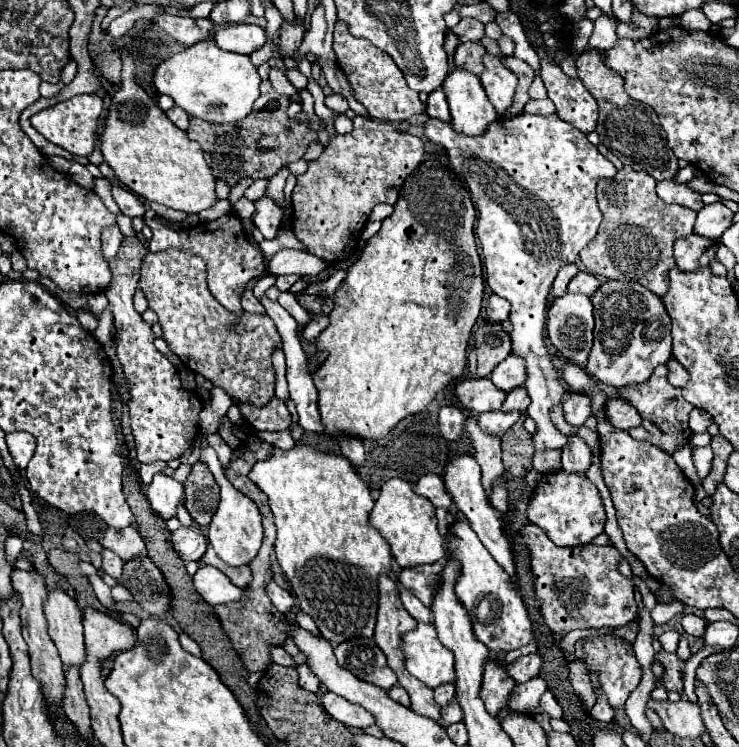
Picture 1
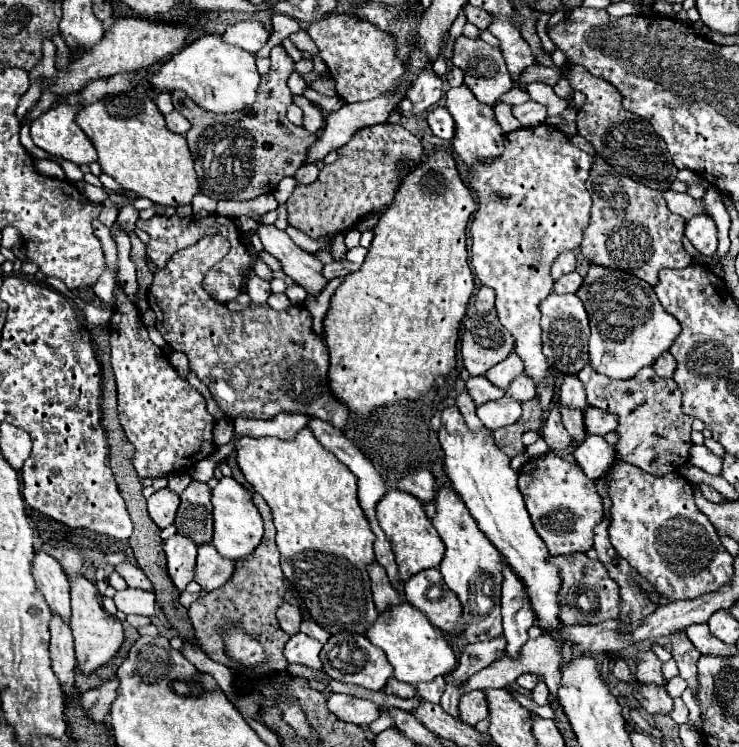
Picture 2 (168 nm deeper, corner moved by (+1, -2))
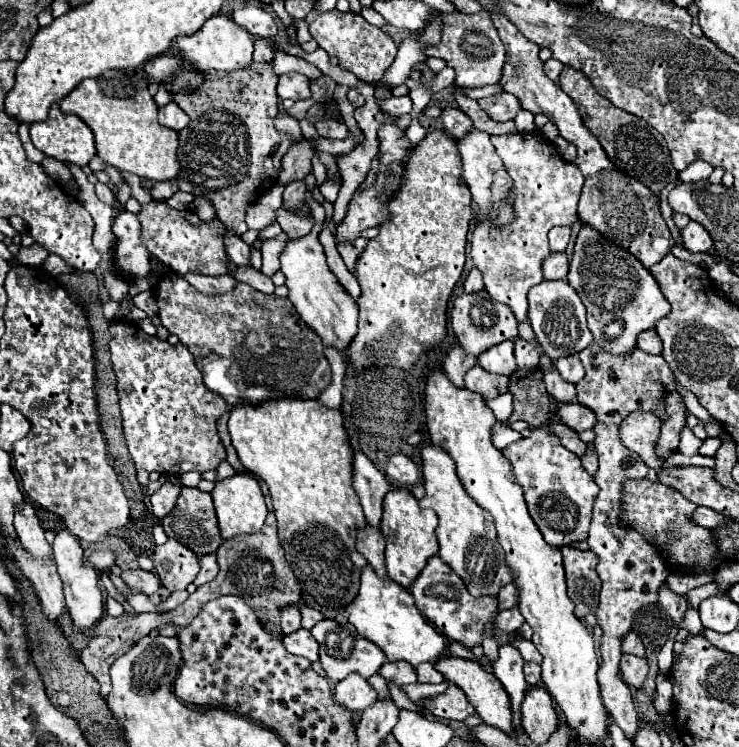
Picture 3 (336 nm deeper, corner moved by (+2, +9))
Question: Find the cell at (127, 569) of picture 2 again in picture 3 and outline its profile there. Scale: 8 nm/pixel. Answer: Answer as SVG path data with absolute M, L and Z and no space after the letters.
M143 569L137 571L123 571L121 579L129 585L129 589L145 593L145 595L153 595L159 589L159 577L155 573L147 573Z

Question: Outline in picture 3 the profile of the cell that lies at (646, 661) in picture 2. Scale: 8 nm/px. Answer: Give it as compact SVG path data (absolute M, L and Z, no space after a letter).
M633 631L623 635L623 639L621 639L621 651L623 653L633 653L633 655L639 655L639 657L645 655L645 647L643 647L641 639Z

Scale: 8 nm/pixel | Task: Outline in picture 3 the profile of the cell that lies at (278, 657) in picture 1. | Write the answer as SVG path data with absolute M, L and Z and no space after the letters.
M443 681L443 683L439 683L439 685L413 683L413 685L405 685L405 687L403 687L403 691L409 695L409 699L411 699L413 703L417 703L417 705L419 705L423 699L433 697L433 695L439 695L439 693L443 693L447 687L449 687L449 683L447 683L447 681Z

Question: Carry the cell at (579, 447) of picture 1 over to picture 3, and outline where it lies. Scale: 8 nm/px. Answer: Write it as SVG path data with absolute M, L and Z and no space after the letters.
M551 365L549 369L543 369L543 381L545 381L545 387L547 391L559 401L559 403L571 403L575 401L577 393L575 393L575 385L565 381L557 369Z

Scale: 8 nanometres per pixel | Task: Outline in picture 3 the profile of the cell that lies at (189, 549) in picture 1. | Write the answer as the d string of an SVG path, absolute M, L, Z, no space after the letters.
M173 539L155 549L153 563L161 585L169 591L187 589L187 585L193 583L199 573L199 561L195 553Z

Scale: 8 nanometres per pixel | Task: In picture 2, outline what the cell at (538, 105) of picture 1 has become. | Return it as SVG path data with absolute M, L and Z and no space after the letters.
M526 102L522 106L514 106L514 116L520 120L522 126L534 126L534 124L542 124L546 120L546 106L538 104L538 102Z

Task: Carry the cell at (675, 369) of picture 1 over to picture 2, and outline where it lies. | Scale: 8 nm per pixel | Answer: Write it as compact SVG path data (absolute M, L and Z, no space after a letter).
M666 352L666 356L660 356L658 362L654 364L654 370L662 378L672 378L674 372L676 372L676 360L674 360L674 356L670 352Z

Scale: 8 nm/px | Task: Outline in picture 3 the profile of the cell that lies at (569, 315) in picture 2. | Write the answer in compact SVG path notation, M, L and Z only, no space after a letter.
M541 281L539 285L529 289L527 301L529 301L529 323L535 331L535 337L543 347L545 355L551 357L553 361L565 355L577 355L593 341L593 335L585 321L585 307L575 289L567 281Z

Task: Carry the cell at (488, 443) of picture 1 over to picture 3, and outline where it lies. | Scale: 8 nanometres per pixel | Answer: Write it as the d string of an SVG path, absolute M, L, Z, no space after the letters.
M459 345L451 347L451 349L447 351L445 359L443 359L443 369L445 369L447 377L451 379L451 383L457 385L457 387L465 387L463 377L465 377L465 373L467 373L467 369L473 367L473 365L477 365L477 357L467 355L467 353L463 351L463 347L459 347Z

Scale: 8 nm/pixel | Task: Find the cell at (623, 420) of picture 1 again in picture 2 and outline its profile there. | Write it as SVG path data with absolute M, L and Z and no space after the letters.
M588 408L584 412L586 416L586 428L588 434L598 434L598 436L606 436L608 432L614 432L618 428L618 418L602 408Z

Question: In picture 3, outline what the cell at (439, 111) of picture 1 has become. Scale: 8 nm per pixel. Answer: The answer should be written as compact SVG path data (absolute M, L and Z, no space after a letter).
M445 107L443 113L441 113L441 123L445 127L445 131L449 131L453 137L457 139L463 139L471 129L473 129L473 123L471 119L459 111L459 109L453 109L453 107Z

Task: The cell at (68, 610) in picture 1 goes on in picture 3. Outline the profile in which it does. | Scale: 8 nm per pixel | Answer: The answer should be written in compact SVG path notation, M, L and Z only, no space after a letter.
M25 497L23 507L15 511L15 519L13 519L15 531L21 539L21 543L27 547L27 551L37 557L37 559L53 559L51 553L51 545L45 541L43 529L39 525L39 519L31 507L31 501Z

